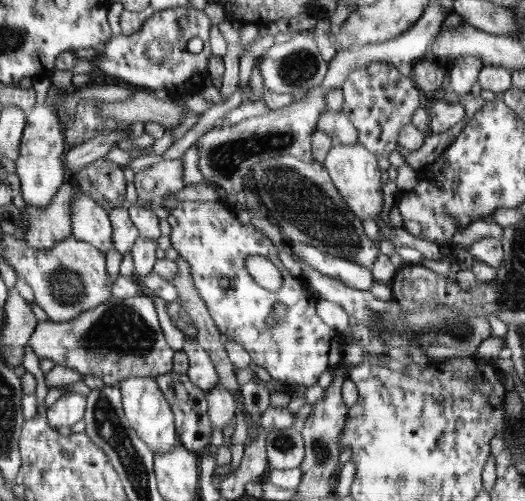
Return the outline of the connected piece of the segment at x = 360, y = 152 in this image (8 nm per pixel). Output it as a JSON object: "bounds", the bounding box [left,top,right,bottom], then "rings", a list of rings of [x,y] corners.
{"bounds":[323,140,384,220],"rings":[[[334,140],[323,165],[327,168],[331,180],[337,186],[344,201],[355,212],[356,217],[360,217],[362,220],[380,218],[382,205],[384,205],[384,195],[382,195],[382,189],[380,189],[382,177],[380,177],[380,171],[378,171],[376,154],[368,150],[359,141],[354,145],[342,145],[339,141]]]}

